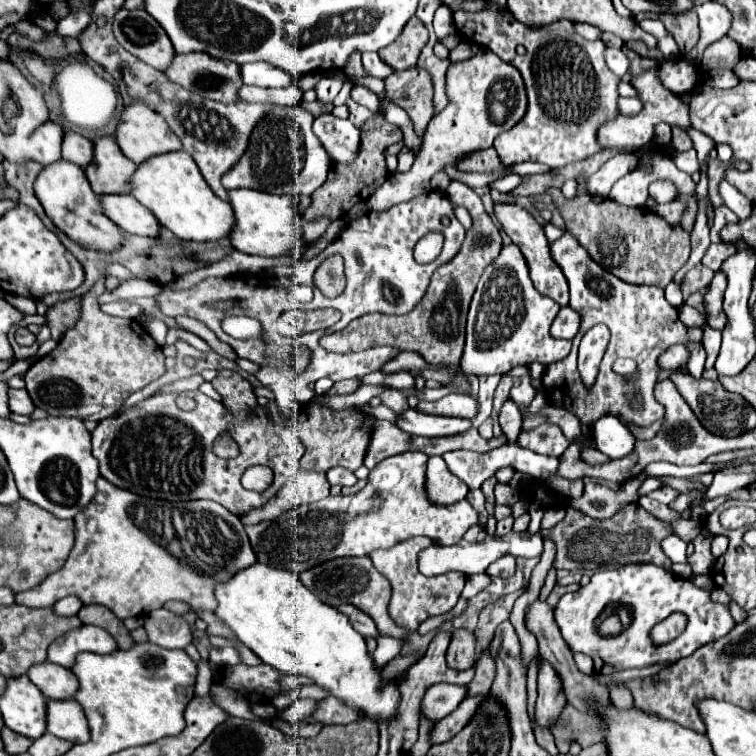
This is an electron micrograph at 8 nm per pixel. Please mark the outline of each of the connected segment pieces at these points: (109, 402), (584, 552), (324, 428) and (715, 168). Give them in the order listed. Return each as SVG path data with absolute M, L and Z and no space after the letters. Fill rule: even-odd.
M98 281L82 299L80 321L64 333L52 353L32 363L24 375L26 391L30 393L34 405L46 409L54 417L66 415L82 421L102 421L112 417L130 393L166 373L160 345L150 337L148 351L148 333L138 321L118 319L102 313L98 307L100 291L106 291L102 281Z
M636 503L624 505L610 519L592 519L578 509L568 507L566 517L552 529L544 531L544 537L552 537L556 543L556 559L554 567L558 569L600 569L610 565L626 565L626 563L652 563L666 571L670 571L672 561L660 551L660 541L668 537L670 525L658 521L654 515L644 511Z
M308 401L296 419L298 435L306 447L306 453L300 465L304 469L314 469L322 473L326 473L336 465L356 471L364 463L368 445L372 441L372 427L368 425L368 419L376 419L376 417L364 413L360 407L348 407L348 409L336 411L318 401Z
M710 159L710 169L708 169L708 191L710 191L710 199L714 203L714 207L720 207L722 205L722 199L718 195L718 183L720 179L724 177L724 171L728 169L728 165L732 165L734 161L728 161L728 163L720 163L716 159Z

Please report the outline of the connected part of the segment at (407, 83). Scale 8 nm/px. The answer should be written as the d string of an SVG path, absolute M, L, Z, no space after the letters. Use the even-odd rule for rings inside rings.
M414 66L404 71L395 71L384 79L386 97L408 111L414 131L424 137L432 119L432 81L424 69Z

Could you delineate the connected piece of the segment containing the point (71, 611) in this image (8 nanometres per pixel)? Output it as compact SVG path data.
M68 597L68 599L58 601L52 611L54 611L56 615L60 615L60 617L72 617L72 615L76 615L76 613L80 611L80 607L82 607L82 603L80 603L78 599Z

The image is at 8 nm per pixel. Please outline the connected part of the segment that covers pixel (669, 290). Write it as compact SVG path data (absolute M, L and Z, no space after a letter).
M672 281L664 291L666 291L666 301L668 301L670 305L674 305L676 309L684 303L684 299L682 299L682 291L680 291L680 285L678 285L678 283Z

